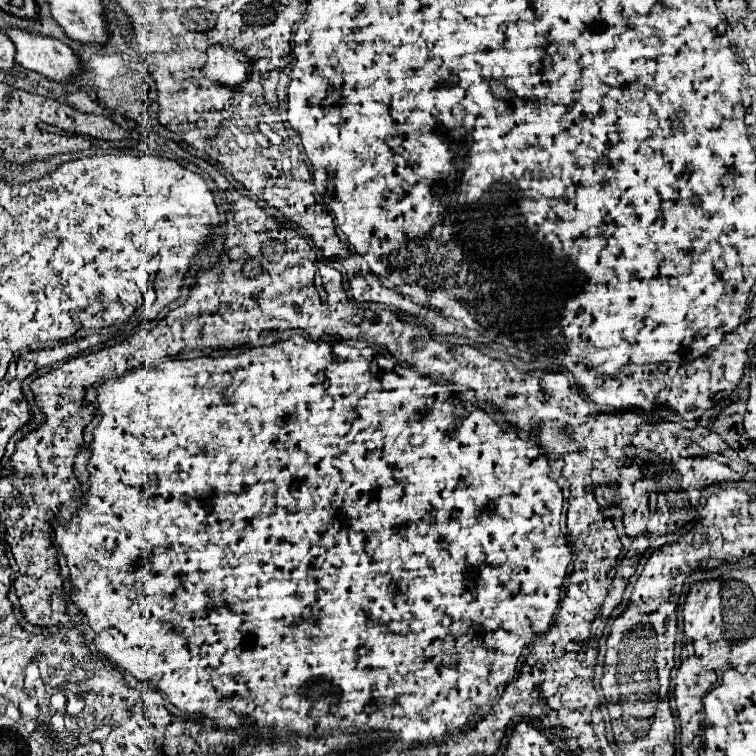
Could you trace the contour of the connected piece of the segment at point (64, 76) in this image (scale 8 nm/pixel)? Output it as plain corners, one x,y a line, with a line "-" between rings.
7,27
5,33
17,49
15,63
25,69
37,71
53,81
69,81
75,73
79,73
79,59
59,39
19,27

